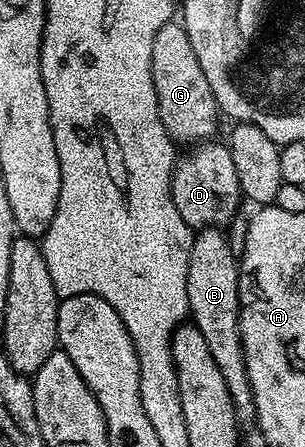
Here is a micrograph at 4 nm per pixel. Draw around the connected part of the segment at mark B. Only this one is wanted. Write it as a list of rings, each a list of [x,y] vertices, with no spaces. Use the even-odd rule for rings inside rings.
[[[205,227],[193,234],[190,269],[186,273],[186,297],[191,326],[196,327],[198,333],[202,333],[206,346],[210,348],[214,365],[218,365],[222,381],[226,381],[226,389],[230,389],[237,420],[247,425],[256,418],[256,406],[240,340],[240,264],[237,252],[232,252],[224,234],[218,227]]]

